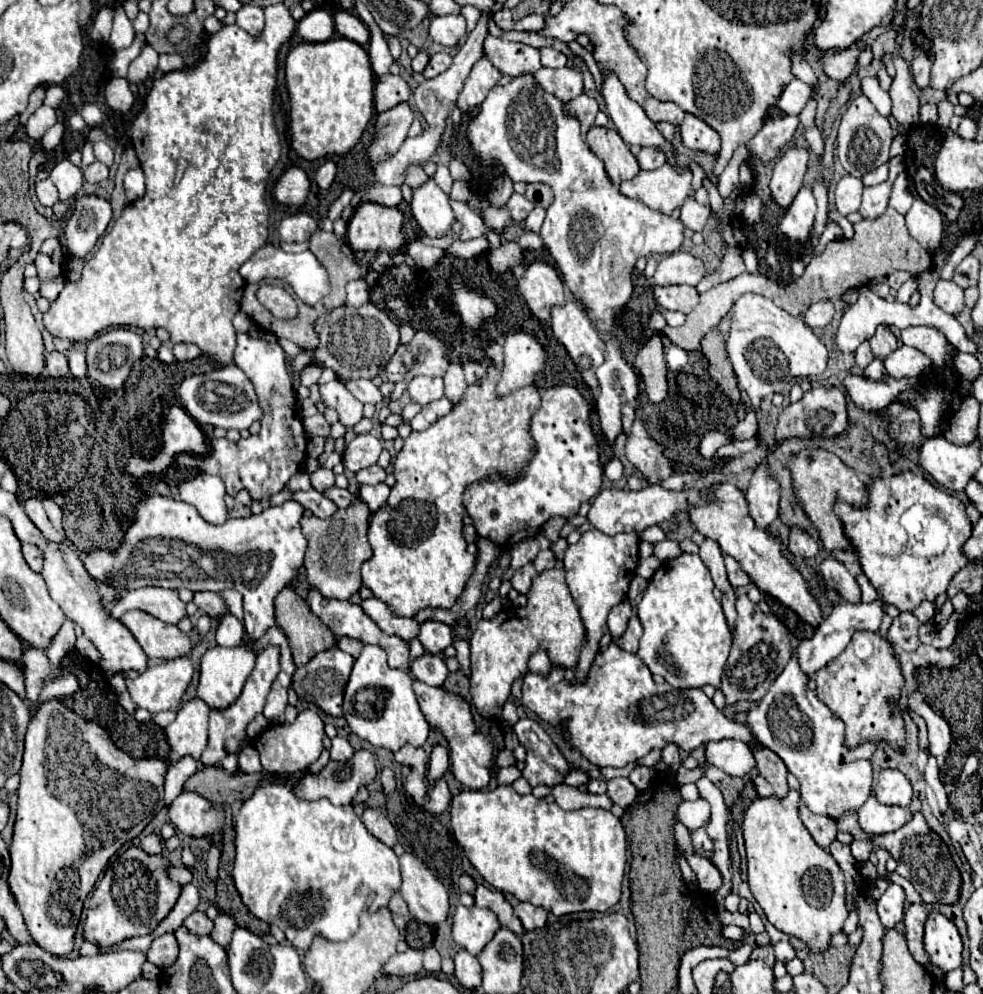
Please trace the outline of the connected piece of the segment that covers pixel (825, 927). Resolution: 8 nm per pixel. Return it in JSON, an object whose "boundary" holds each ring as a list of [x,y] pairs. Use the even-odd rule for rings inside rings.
{"boundary":[[[789,790],[785,798],[779,796],[767,796],[767,798],[755,798],[747,810],[743,820],[743,838],[745,838],[745,852],[749,862],[749,886],[763,908],[767,920],[779,928],[785,934],[797,936],[805,940],[813,950],[823,952],[829,948],[829,936],[835,932],[841,932],[841,926],[847,918],[845,908],[845,884],[843,884],[843,872],[835,864],[835,858],[819,848],[815,840],[809,836],[807,828],[803,826],[799,818],[799,792]]]}

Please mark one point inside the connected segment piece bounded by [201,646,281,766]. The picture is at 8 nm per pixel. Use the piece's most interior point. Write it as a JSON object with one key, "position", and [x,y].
{"position":[226,727]}

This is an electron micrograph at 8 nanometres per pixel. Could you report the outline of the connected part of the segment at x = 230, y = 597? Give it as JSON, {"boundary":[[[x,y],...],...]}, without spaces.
{"boundary":[[[225,590],[225,592],[219,592],[219,594],[225,598],[225,602],[227,602],[227,606],[229,606],[229,612],[231,612],[231,614],[235,614],[239,620],[243,620],[241,594],[239,594],[237,590]]]}

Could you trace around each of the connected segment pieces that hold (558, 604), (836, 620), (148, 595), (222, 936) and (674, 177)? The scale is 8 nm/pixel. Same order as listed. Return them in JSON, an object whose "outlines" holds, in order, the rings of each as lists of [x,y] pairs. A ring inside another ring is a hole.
{"outlines":[[[[549,568],[541,572],[529,592],[527,606],[501,610],[493,620],[479,620],[471,634],[471,698],[477,712],[485,716],[501,716],[501,706],[509,698],[515,678],[527,672],[527,660],[537,648],[545,648],[553,664],[573,668],[577,664],[585,628],[575,600],[565,582],[565,570]]],[[[877,598],[875,602],[869,602],[869,604],[845,604],[845,602],[839,602],[833,612],[821,622],[821,626],[815,630],[813,638],[809,640],[803,640],[799,646],[797,646],[797,660],[801,664],[801,670],[803,672],[809,672],[815,674],[817,670],[825,668],[825,664],[829,664],[831,660],[835,660],[843,650],[845,646],[849,644],[851,636],[857,632],[857,630],[867,630],[867,632],[877,632],[879,630],[879,622],[885,614],[885,608],[883,608],[883,600]]],[[[137,588],[127,592],[111,610],[111,618],[119,618],[127,610],[143,610],[167,624],[179,624],[179,620],[187,616],[185,604],[179,600],[177,592],[165,588]]],[[[219,914],[219,916],[215,918],[215,926],[213,926],[213,930],[211,930],[209,936],[211,936],[217,944],[221,944],[223,948],[227,948],[227,946],[229,946],[229,940],[231,940],[231,936],[233,936],[233,928],[237,928],[235,922],[233,922],[233,918],[231,918],[231,916],[225,916],[225,914]]],[[[669,162],[657,170],[641,170],[633,180],[621,182],[621,194],[643,202],[647,208],[671,214],[681,208],[687,198],[695,196],[691,186],[691,172]]]]}

